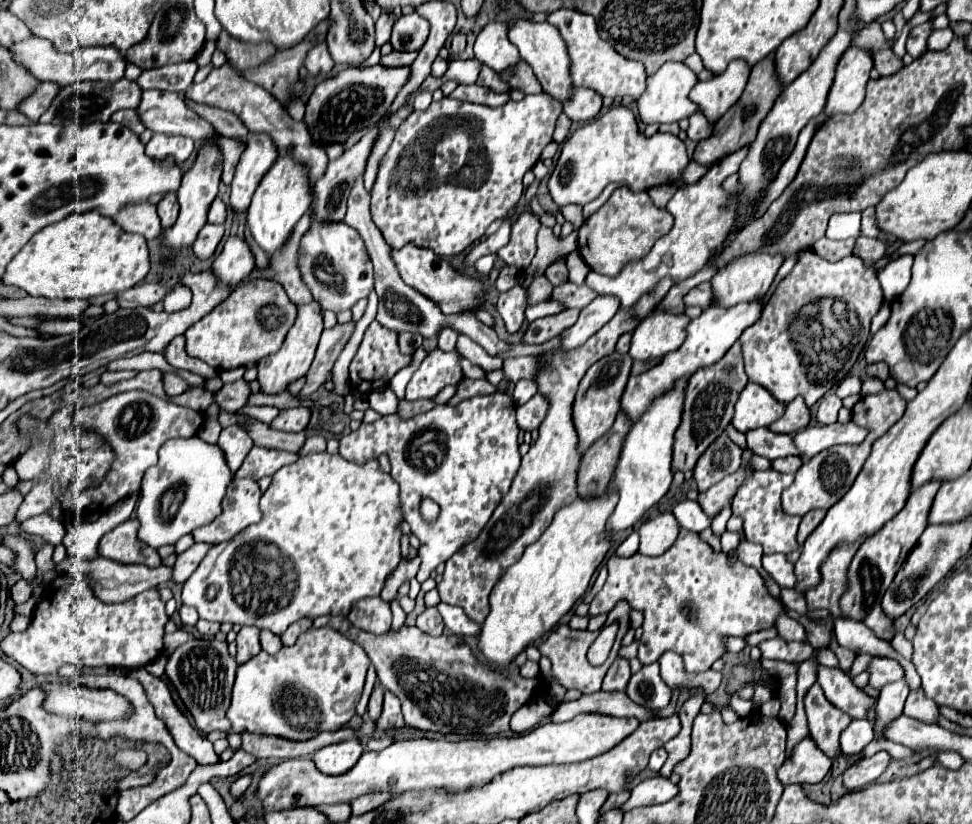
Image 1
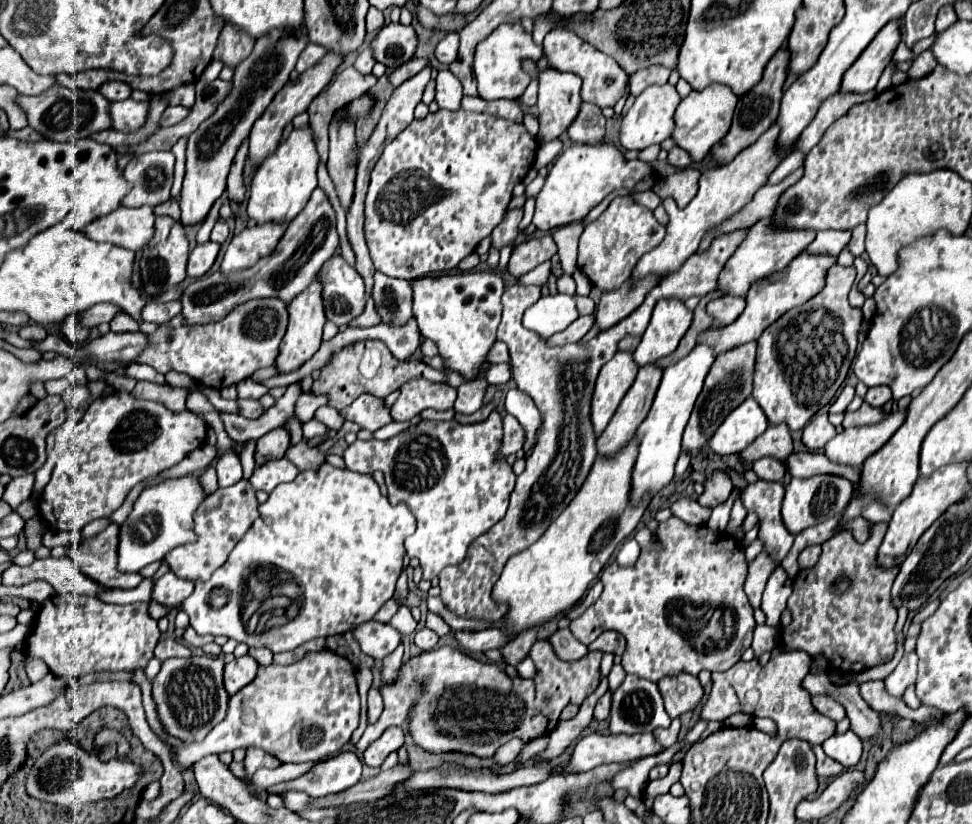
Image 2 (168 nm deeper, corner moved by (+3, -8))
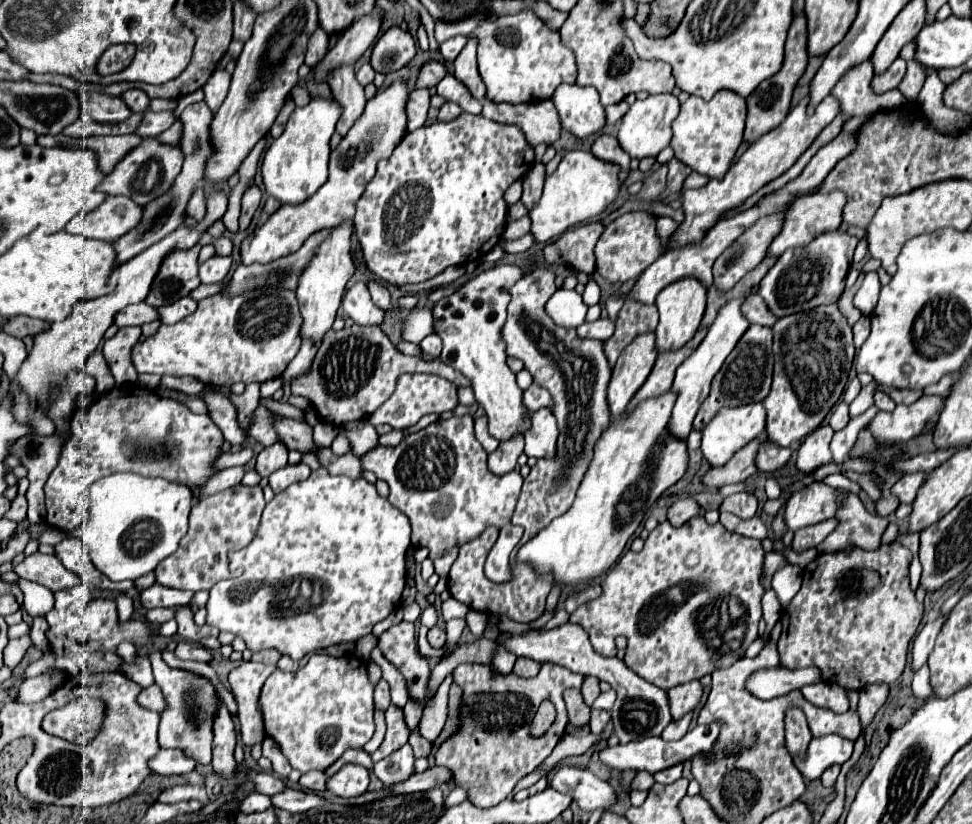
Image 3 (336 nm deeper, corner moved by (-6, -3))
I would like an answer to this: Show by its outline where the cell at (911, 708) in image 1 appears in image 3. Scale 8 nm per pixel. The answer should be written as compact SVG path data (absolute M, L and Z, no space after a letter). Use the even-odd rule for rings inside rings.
M923 665L921 669L915 671L913 677L913 695L919 699L927 699L931 695L931 685L929 685L929 667Z

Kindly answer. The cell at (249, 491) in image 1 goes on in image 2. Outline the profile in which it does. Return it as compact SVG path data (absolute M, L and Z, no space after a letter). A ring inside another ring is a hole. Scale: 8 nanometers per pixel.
M240 480L228 488L218 488L210 494L194 514L198 540L190 544L182 544L166 554L170 570L180 578L188 580L208 580L210 574L228 558L228 552L238 544L238 540L248 532L252 522L258 518L258 502L254 488L248 480Z

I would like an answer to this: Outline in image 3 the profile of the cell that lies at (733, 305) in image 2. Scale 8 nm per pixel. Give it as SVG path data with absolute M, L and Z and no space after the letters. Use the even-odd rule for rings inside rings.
M749 295L747 301L743 303L743 313L751 323L763 325L763 327L773 327L777 323L777 317L769 311L765 301L759 295Z

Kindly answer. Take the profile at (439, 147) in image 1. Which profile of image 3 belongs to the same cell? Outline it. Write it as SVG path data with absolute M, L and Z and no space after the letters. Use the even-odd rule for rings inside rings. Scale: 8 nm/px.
M461 113L457 119L449 121L449 123L433 123L431 127L419 127L417 131L407 133L401 143L395 147L393 155L389 159L381 159L377 165L377 173L375 177L367 183L363 195L359 197L357 205L355 205L355 237L361 243L363 249L363 257L365 257L365 267L379 277L379 281L391 283L391 285L407 285L407 283L421 283L427 279L433 279L435 275L439 275L441 271L445 271L451 265L461 265L467 261L475 261L479 257L485 257L503 237L505 231L505 223L507 223L507 203L503 199L505 191L509 189L511 183L515 183L517 179L521 179L535 161L535 153L533 149L527 145L525 135L521 133L519 127L515 125L499 125L495 121L485 119L483 115L471 115L471 113Z

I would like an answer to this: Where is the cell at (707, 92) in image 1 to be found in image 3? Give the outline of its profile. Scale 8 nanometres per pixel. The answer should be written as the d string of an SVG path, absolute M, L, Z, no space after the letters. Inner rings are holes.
M719 91L709 103L705 103L699 97L689 97L681 105L681 111L673 121L671 147L675 151L675 157L693 171L703 173L707 177L725 175L743 141L745 115L747 115L745 99L737 97L737 93Z

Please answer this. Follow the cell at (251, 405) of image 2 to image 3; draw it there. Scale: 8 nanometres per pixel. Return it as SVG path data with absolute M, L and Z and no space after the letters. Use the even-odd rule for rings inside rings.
M273 415L273 419L275 419L275 429L281 435L283 443L287 445L287 449L297 449L299 453L315 453L317 455L319 447L313 443L311 427L307 423L279 417L279 415Z

